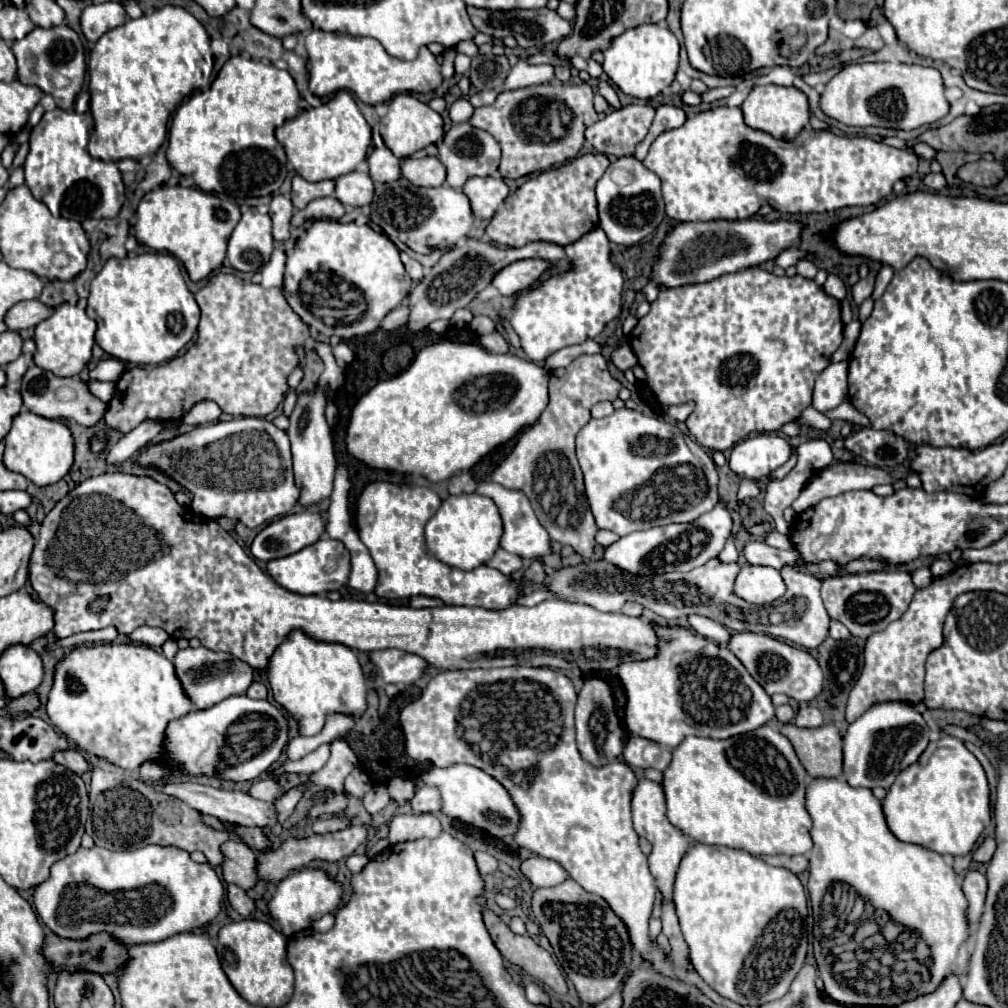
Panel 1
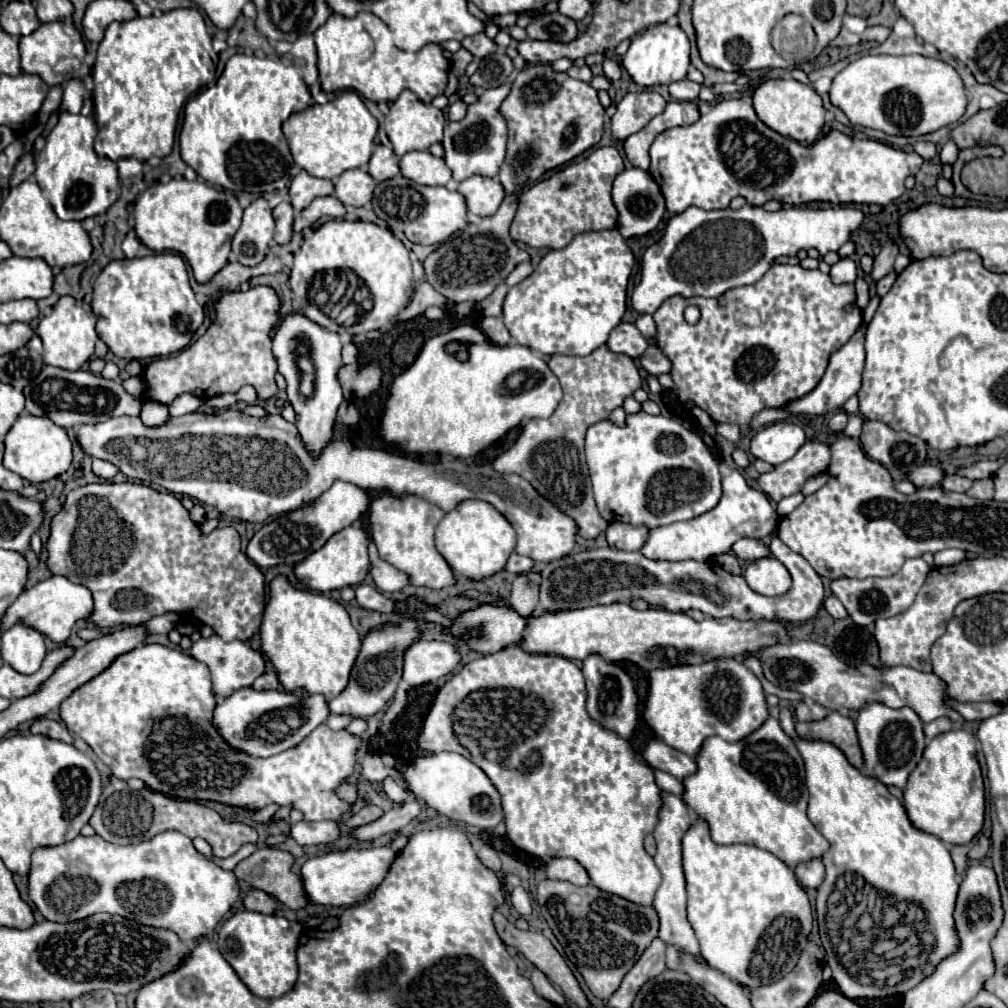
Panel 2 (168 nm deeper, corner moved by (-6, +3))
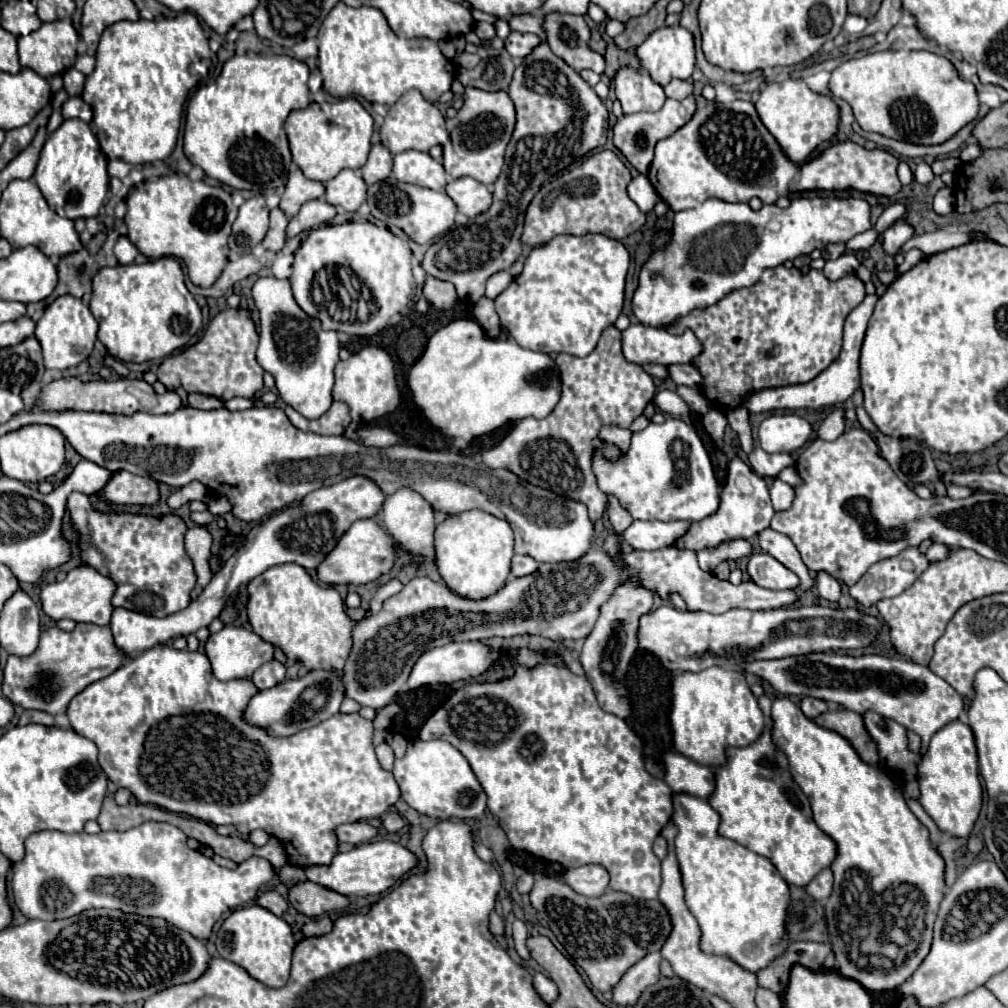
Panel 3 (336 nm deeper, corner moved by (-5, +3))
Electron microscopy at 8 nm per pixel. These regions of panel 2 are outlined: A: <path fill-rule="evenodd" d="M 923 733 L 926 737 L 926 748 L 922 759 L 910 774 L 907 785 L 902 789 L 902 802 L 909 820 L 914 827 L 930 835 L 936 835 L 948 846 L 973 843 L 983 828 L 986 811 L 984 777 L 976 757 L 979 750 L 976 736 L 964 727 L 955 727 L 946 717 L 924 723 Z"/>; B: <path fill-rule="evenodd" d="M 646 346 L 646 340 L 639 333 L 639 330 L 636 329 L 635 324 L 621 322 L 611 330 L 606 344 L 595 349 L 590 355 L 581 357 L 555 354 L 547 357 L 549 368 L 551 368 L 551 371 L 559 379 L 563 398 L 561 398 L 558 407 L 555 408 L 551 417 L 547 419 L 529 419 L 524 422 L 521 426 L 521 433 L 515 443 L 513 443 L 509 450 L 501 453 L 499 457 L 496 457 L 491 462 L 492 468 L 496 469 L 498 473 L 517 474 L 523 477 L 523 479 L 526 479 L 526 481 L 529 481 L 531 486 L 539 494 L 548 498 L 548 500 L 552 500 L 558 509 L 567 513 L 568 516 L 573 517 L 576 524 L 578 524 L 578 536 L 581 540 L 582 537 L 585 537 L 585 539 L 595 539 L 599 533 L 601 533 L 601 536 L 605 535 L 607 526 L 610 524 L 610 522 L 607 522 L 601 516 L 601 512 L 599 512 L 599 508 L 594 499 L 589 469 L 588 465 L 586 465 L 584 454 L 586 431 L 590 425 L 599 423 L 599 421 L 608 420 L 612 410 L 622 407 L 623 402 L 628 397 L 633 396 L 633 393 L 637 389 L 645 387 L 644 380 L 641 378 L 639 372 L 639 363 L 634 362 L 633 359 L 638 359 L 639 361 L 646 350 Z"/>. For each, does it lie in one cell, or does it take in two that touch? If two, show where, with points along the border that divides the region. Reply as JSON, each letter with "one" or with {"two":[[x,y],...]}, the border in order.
{"A":{"two":[[955,728],[944,730],[926,742]]},"B":{"two":[[606,343],[614,352],[626,354],[632,359]]}}

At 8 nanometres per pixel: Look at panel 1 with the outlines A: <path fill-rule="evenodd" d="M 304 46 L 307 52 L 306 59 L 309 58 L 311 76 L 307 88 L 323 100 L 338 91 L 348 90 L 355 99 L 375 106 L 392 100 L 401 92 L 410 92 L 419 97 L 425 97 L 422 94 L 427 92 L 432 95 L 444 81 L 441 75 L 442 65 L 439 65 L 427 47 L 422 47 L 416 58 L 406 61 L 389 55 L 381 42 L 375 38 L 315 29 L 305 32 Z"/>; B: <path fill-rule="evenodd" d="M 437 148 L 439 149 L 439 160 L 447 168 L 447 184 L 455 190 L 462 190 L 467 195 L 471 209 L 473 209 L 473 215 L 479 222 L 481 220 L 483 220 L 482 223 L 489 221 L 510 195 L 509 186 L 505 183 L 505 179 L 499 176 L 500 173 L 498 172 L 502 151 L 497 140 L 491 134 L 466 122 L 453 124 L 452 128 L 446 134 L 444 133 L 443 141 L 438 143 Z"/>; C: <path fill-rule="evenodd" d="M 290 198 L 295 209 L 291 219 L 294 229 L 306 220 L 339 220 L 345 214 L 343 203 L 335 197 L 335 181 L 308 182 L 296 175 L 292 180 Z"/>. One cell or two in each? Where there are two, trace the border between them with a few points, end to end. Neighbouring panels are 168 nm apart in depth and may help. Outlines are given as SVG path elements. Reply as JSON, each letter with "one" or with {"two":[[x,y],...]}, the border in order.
{"A":"one","B":{"two":[[498,176],[472,176],[462,186],[462,189]]},"C":{"two":[[334,195],[317,197],[295,210]]}}

